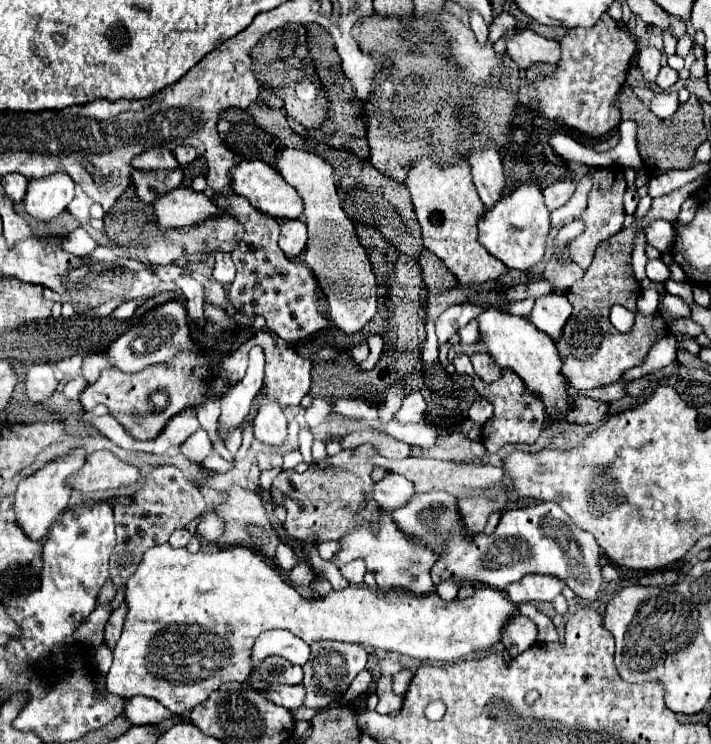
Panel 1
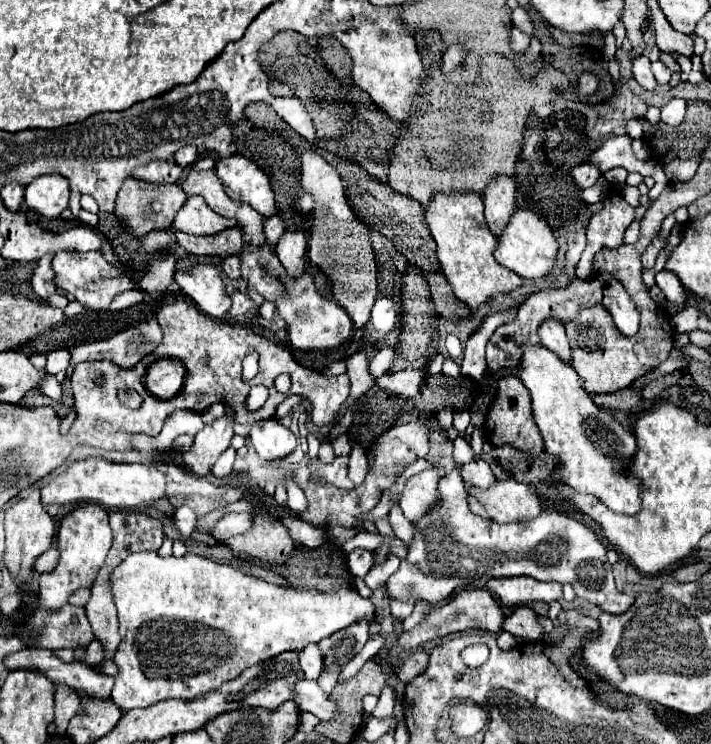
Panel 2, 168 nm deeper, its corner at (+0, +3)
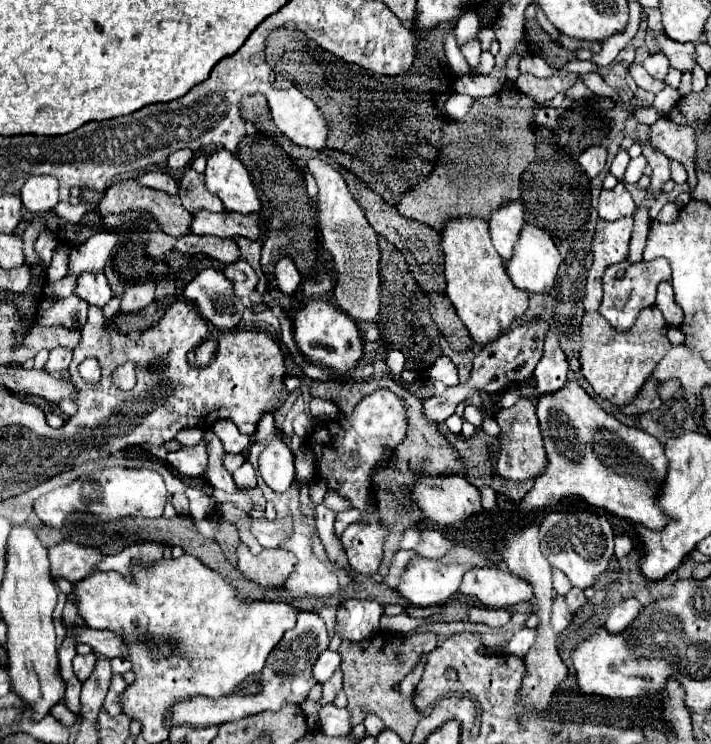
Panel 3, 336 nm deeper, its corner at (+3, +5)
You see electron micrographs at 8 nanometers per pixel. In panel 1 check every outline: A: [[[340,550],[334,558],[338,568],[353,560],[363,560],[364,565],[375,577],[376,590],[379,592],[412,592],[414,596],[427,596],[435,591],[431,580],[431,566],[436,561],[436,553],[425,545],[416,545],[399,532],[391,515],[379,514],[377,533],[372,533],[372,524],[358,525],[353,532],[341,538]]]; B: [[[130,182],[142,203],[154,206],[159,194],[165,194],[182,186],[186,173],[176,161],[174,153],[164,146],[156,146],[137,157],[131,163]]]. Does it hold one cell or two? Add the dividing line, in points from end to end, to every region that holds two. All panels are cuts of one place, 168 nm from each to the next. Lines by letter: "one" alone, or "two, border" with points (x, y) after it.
A: one
B: two, border (180, 167), (153, 171), (133, 169)

